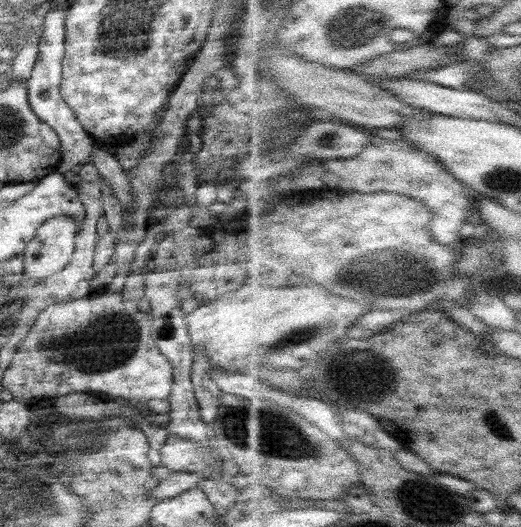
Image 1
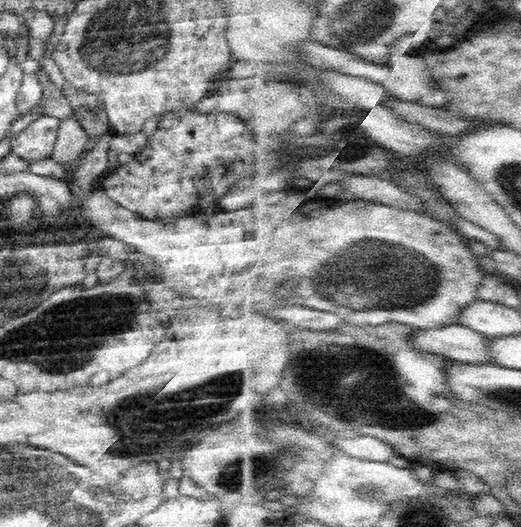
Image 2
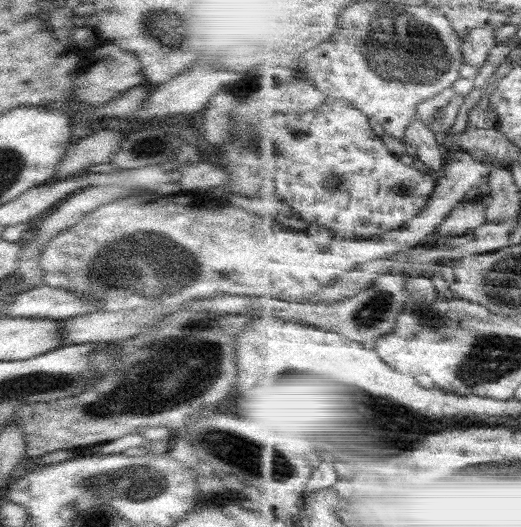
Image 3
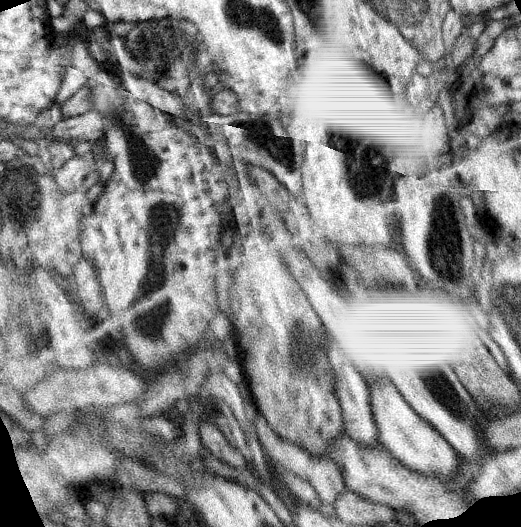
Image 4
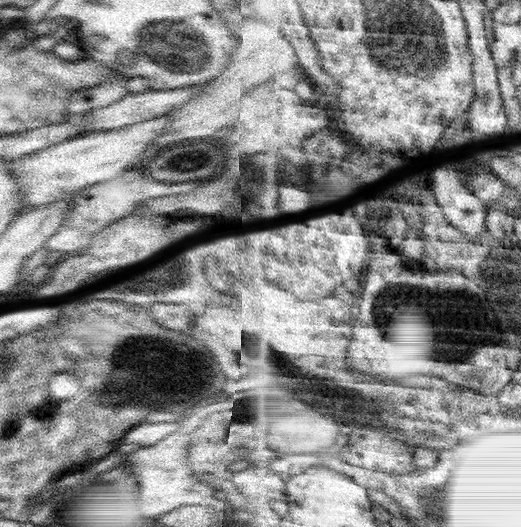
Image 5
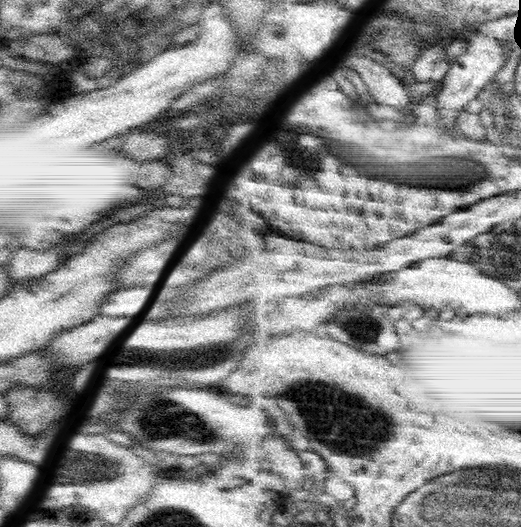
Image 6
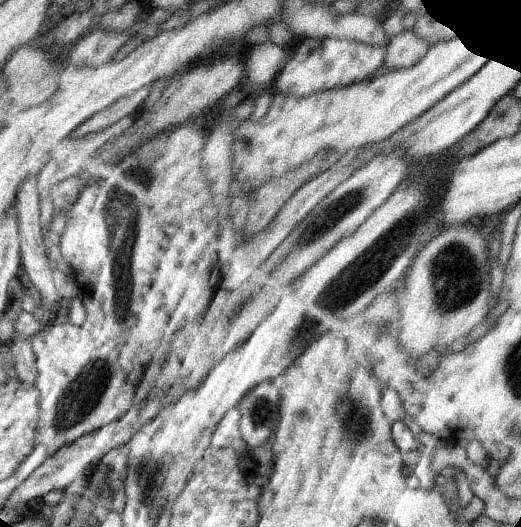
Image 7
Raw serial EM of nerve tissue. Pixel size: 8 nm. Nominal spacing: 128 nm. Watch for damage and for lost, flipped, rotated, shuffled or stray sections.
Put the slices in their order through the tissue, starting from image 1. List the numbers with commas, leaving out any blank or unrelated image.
1, 5, 2, 3, 4, 6, 7

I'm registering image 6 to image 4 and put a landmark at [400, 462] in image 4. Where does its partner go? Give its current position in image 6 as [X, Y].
[42, 330]

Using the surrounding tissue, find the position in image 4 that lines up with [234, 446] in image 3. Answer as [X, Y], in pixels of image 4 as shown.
[439, 223]

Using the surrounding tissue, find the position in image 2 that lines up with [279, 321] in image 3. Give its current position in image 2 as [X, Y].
[234, 329]

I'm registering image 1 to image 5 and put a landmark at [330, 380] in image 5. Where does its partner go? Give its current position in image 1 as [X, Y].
[180, 393]

